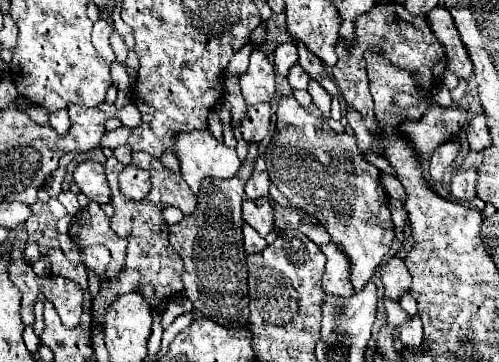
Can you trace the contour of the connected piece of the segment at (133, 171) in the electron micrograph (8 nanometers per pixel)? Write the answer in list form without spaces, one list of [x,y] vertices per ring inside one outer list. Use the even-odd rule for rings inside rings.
[[[127,165],[119,173],[119,189],[127,199],[139,201],[145,199],[151,191],[151,175],[145,169],[139,169],[135,165]]]

